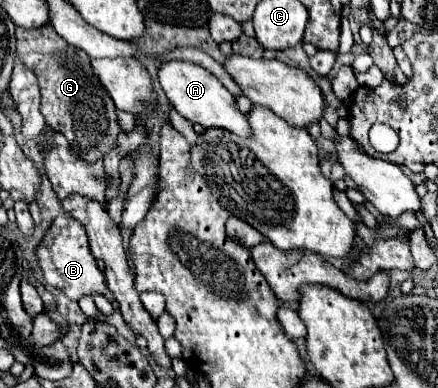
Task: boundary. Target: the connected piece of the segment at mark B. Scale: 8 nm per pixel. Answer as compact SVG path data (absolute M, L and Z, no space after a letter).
M65 215L55 217L53 223L49 225L45 237L41 239L41 243L35 251L35 257L37 257L37 265L39 265L45 281L51 287L61 289L69 299L77 301L83 295L101 293L109 301L113 301L111 291L105 285L103 271L99 271L97 261L91 257L91 251L87 245L87 235L83 233L83 225L79 225L79 221L71 221L71 217L65 217Z

